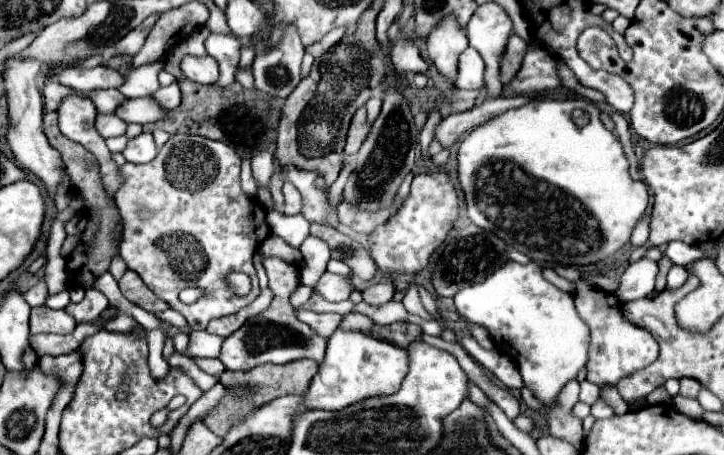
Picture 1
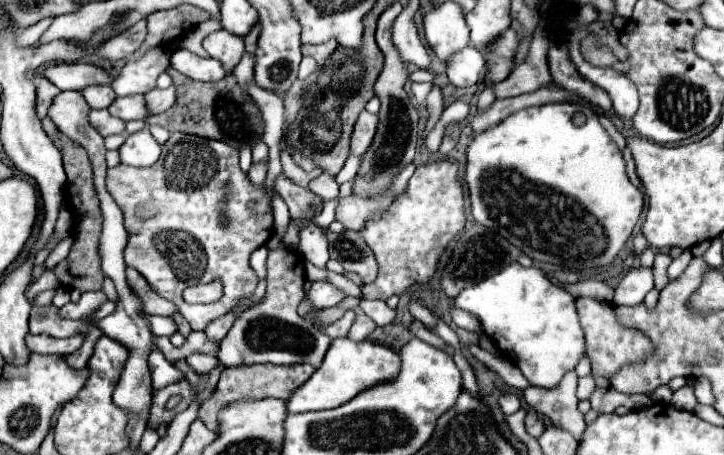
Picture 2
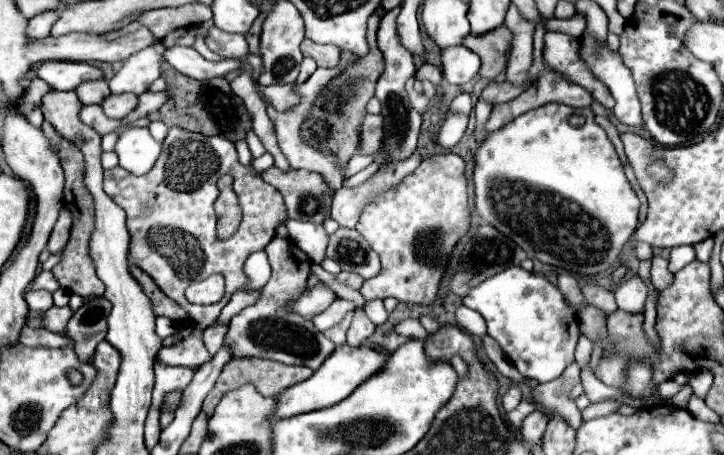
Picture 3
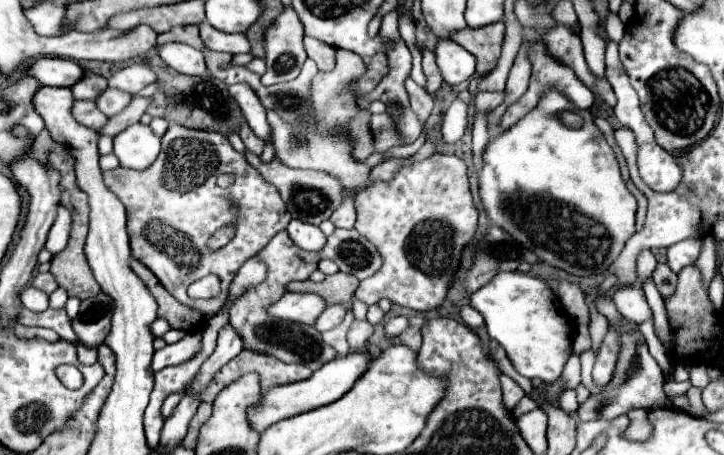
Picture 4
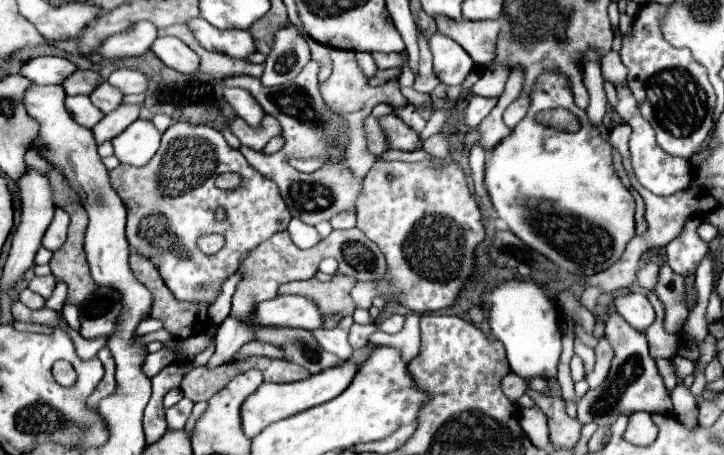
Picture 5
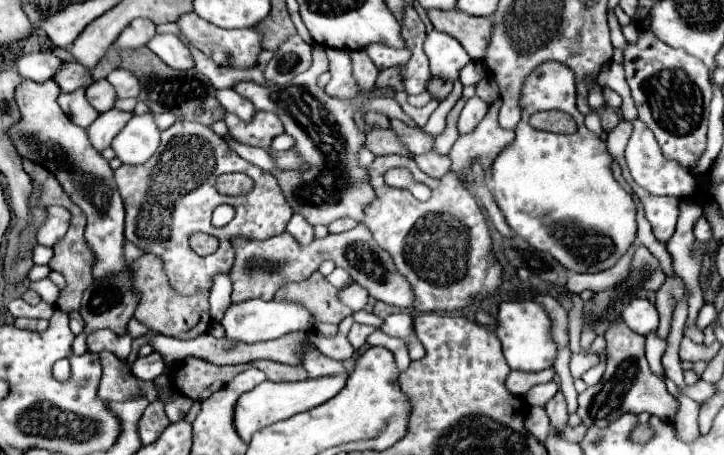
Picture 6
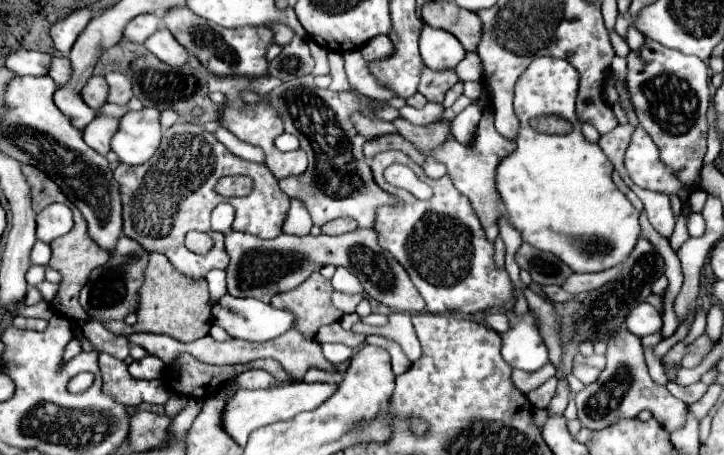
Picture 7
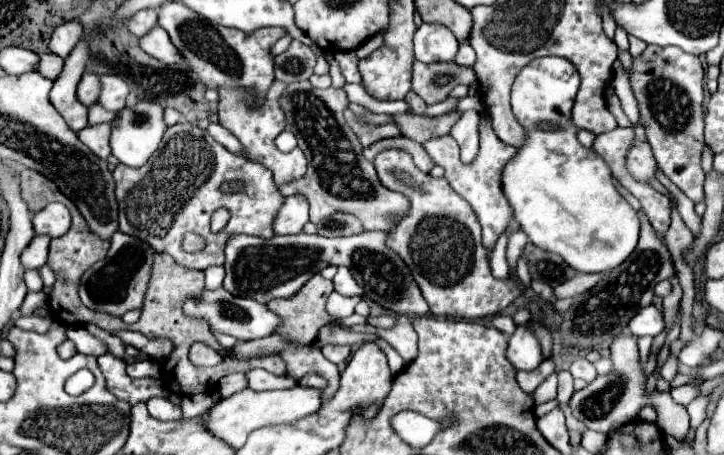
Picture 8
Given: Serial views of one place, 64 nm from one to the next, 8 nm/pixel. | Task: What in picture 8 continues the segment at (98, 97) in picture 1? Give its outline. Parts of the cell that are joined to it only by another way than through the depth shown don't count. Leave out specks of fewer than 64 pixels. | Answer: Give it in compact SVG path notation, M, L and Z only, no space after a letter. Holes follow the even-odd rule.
M40 54L38 72L40 72L44 78L54 80L54 78L60 74L62 64L64 64L64 60L62 60L62 58L58 58L58 56L54 56L54 54Z

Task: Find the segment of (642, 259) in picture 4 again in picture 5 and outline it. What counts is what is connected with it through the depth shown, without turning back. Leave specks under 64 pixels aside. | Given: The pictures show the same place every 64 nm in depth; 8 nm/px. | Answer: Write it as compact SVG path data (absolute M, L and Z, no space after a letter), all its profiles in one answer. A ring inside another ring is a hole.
M648 262L644 268L638 270L638 284L646 290L654 290L654 286L658 282L658 270L660 270L660 266L656 262Z

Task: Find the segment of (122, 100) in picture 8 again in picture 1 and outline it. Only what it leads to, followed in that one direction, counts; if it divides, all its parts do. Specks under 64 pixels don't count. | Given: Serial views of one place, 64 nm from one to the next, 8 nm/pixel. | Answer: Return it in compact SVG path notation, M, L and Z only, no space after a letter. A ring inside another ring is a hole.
M166 58L154 60L142 66L130 66L124 74L124 84L118 88L120 94L126 98L140 98L140 96L152 96L158 90L158 72L164 70Z

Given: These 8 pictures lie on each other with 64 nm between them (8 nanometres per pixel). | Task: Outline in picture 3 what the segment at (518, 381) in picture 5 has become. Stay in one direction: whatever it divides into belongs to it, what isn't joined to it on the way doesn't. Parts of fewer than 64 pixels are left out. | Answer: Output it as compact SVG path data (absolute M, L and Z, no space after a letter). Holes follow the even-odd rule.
M510 386L508 392L502 396L502 406L504 406L506 412L510 412L518 406L520 400L522 400L522 390L518 386Z

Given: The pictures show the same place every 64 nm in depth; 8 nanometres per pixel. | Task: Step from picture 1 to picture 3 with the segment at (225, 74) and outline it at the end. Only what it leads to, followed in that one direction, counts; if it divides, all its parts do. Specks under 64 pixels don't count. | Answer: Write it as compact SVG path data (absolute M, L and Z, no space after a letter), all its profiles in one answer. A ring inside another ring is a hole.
M210 28L206 32L206 46L224 58L244 58L248 56L248 44L244 34L228 34L218 28Z

